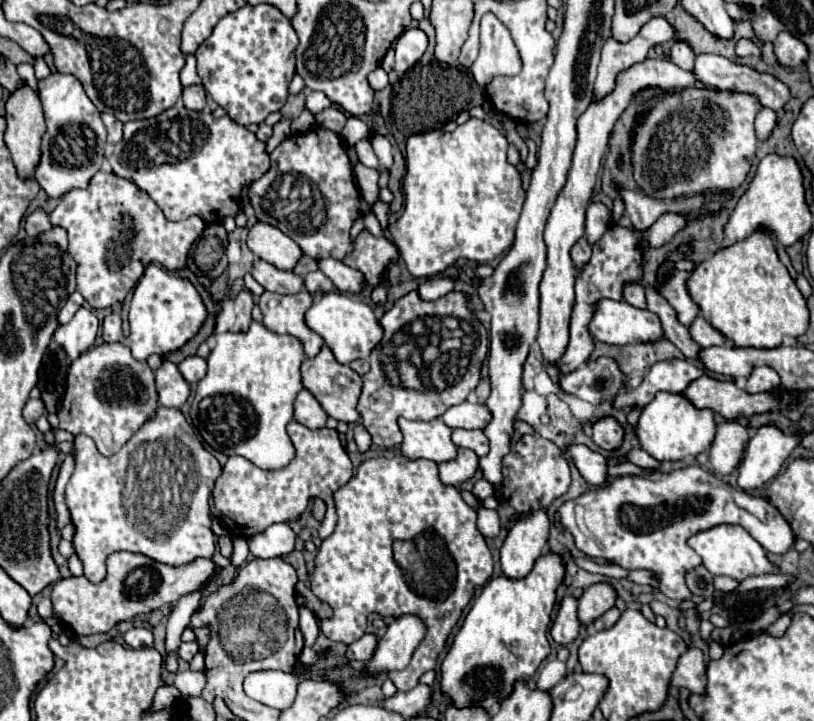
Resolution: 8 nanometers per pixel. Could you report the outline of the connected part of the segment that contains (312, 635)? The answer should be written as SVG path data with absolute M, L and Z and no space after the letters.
M306 606L300 608L300 630L302 630L306 646L314 646L314 642L320 634L320 626L318 626L318 620L316 620L314 612Z

